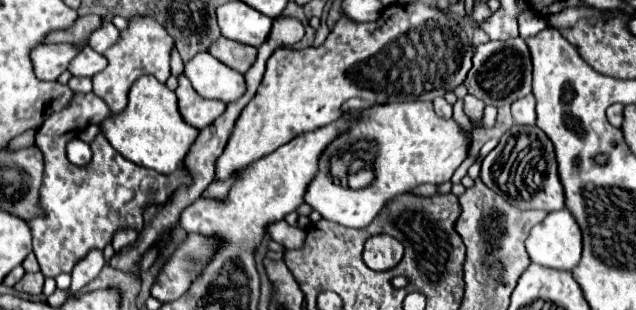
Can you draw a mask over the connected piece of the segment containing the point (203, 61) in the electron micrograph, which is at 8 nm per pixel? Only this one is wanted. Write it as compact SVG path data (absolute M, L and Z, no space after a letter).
M200 52L190 62L186 62L184 74L190 78L194 90L204 98L214 98L230 104L246 92L244 76L208 52Z

